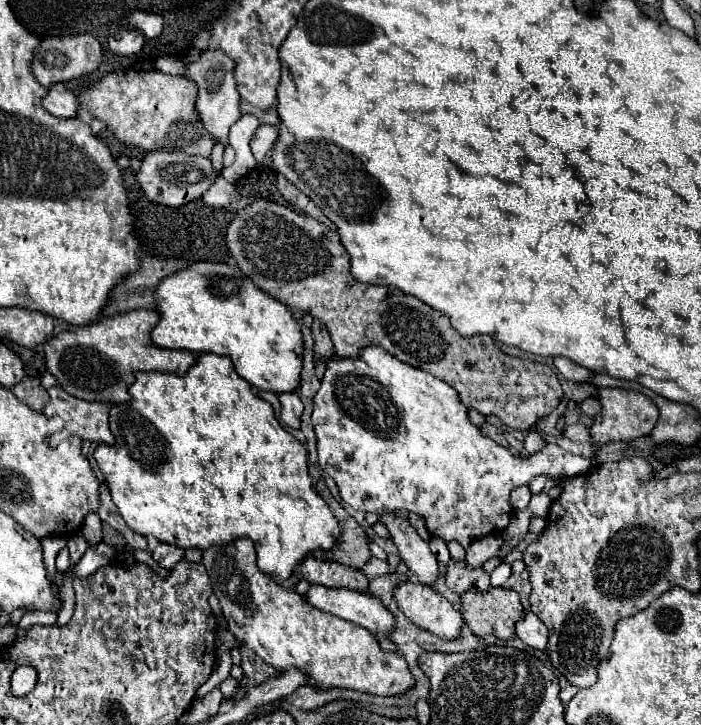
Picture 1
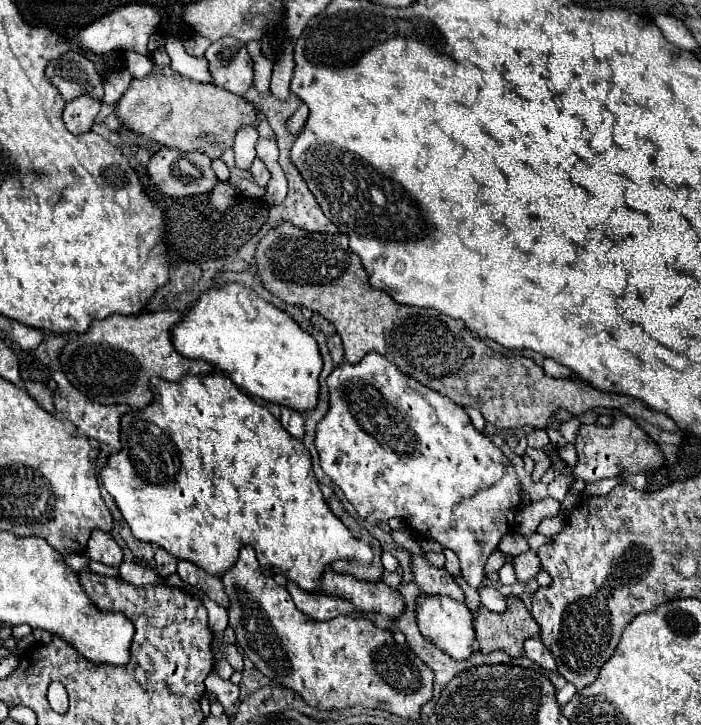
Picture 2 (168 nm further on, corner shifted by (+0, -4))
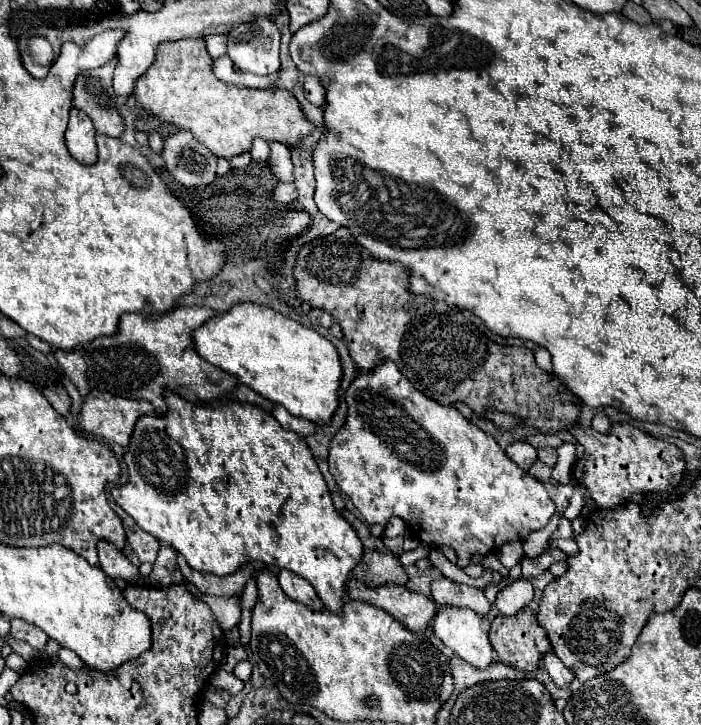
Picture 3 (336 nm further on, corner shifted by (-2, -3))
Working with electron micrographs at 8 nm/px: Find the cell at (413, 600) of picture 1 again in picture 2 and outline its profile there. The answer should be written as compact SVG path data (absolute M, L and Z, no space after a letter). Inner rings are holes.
M420 596L420 600L416 600L416 622L418 628L422 632L424 638L428 638L430 642L434 642L440 650L444 650L446 654L450 654L456 660L464 660L466 656L470 656L472 650L472 642L476 638L474 634L474 626L472 626L472 612L462 604L456 602L448 596Z

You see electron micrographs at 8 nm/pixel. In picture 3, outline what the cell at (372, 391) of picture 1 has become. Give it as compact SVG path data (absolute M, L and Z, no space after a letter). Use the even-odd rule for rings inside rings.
M386 359L374 371L360 373L346 391L346 403L348 403L348 419L346 419L344 429L340 429L332 439L328 467L330 467L330 473L334 475L334 479L338 483L338 487L352 499L354 507L364 515L364 519L368 523L386 525L390 517L400 517L406 521L410 531L416 533L416 537L422 543L452 547L458 553L458 567L464 567L464 565L468 565L468 561L474 553L480 555L480 553L488 553L492 549L500 549L504 543L510 543L510 541L524 541L532 531L540 531L552 519L556 507L554 507L554 501L548 497L548 493L540 481L532 479L514 461L510 461L506 457L506 453L502 451L502 447L496 443L496 439L490 437L488 433L484 433L482 429L478 429L476 425L472 425L468 419L464 419L454 405L444 407L444 405L432 403L432 399L428 399L426 395L420 395L420 391L416 391L412 387L412 383L408 383L408 379L404 379L404 375L398 371L398 367L392 361Z

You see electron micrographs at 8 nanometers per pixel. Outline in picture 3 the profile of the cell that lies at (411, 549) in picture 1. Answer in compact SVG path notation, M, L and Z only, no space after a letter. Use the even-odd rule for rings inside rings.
M446 577L432 581L432 599L440 605L472 609L480 617L486 617L490 611L490 601L484 597L482 589L452 583Z

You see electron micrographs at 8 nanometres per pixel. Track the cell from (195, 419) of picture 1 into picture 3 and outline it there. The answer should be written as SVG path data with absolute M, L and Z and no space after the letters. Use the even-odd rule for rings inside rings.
M166 393L166 403L168 403L168 411L164 415L148 415L142 417L136 423L136 429L132 433L128 451L124 455L124 461L128 465L128 483L122 487L114 487L112 489L112 497L114 501L150 535L156 535L160 541L168 541L172 545L172 549L176 549L178 553L182 553L188 561L188 565L196 571L204 571L204 573L212 573L212 575L230 575L236 573L242 565L248 563L266 563L266 565L274 565L280 569L288 569L294 571L296 575L300 575L302 579L306 579L316 595L322 599L324 607L336 615L342 615L342 607L344 607L344 597L346 597L346 585L348 579L352 575L352 569L356 567L356 563L362 557L362 543L356 535L356 531L346 523L346 519L342 515L338 515L338 511L334 509L328 485L312 457L312 451L308 449L306 441L296 435L294 431L286 431L280 427L280 423L276 423L276 419L266 413L260 407L248 405L248 403L206 403L206 405L198 405L198 403L190 403L186 399L182 399L176 393Z

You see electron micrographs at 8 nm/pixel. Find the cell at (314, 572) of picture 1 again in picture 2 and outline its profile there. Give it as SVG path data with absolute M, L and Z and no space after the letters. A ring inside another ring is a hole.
M326 570L320 578L320 590L326 594L336 594L348 598L360 612L380 612L388 618L402 612L402 600L398 592L384 582L362 582L350 574L336 574Z

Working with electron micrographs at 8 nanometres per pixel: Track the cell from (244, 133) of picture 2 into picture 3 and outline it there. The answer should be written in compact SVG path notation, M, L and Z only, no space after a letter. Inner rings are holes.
M256 139L250 153L252 153L252 159L254 159L254 161L268 161L268 157L270 157L270 147L268 147L268 143L266 143L264 139Z

